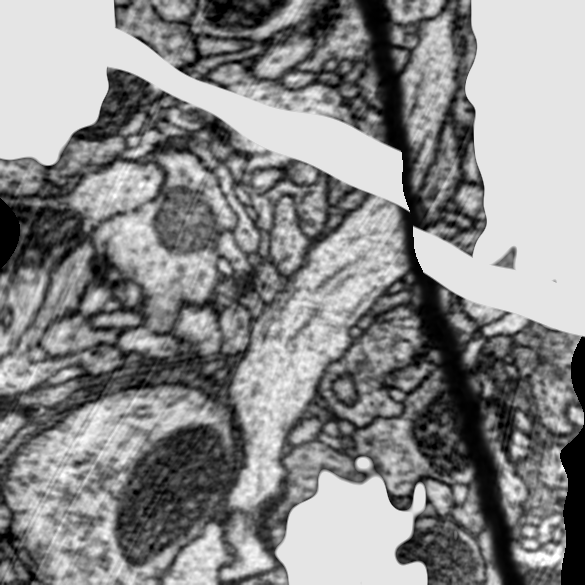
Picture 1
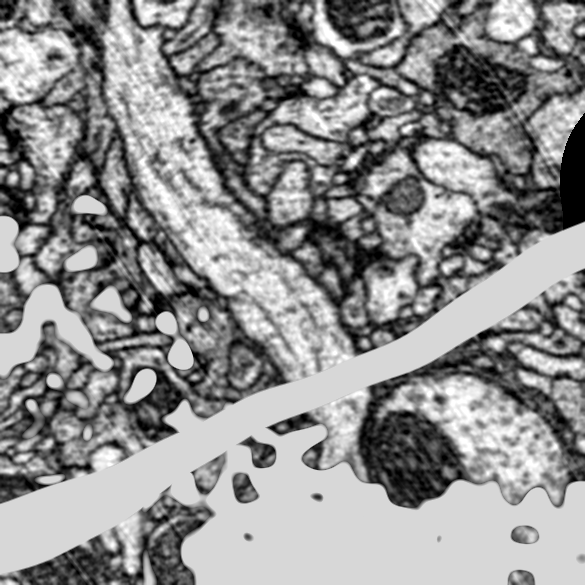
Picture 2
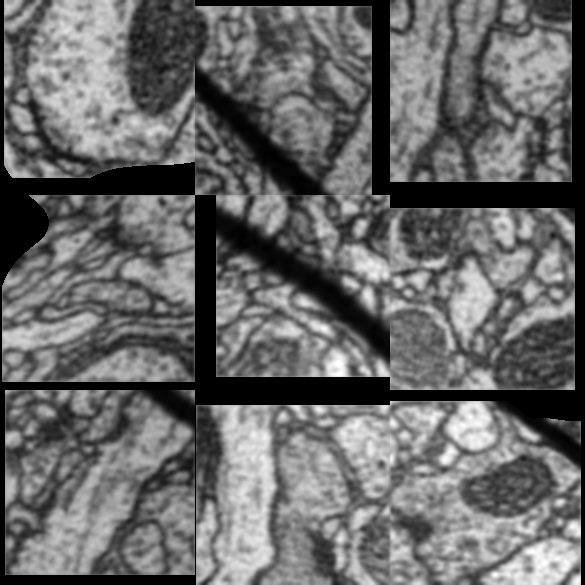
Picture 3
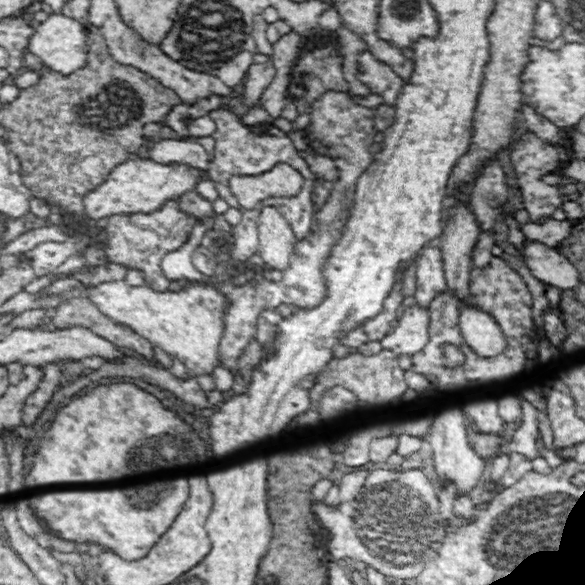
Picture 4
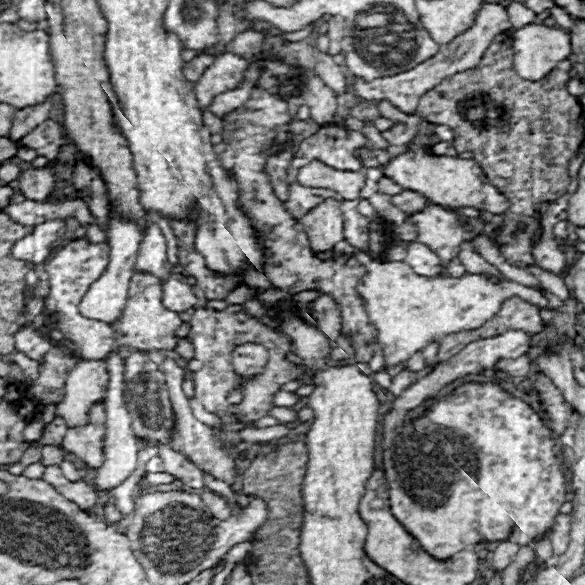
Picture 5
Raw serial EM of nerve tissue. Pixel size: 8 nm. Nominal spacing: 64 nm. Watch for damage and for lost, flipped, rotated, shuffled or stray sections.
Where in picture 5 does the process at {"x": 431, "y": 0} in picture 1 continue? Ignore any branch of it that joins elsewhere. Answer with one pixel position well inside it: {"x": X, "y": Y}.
{"x": 192, "y": 18}

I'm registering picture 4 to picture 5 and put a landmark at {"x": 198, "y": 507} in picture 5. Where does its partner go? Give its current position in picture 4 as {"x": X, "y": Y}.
{"x": 371, "y": 489}

